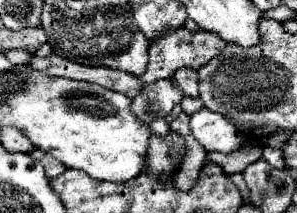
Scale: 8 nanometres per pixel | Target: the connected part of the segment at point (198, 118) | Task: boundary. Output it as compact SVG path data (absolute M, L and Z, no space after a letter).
M201 108L199 112L191 114L189 126L193 136L205 150L229 154L237 150L243 140L243 134L239 134L239 130L235 130L231 122L227 122L221 114L211 112L209 108Z

